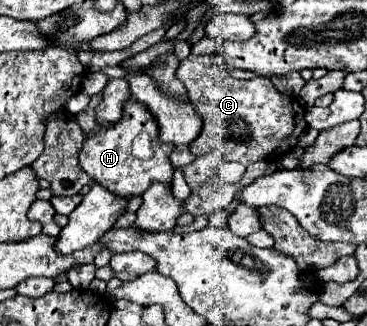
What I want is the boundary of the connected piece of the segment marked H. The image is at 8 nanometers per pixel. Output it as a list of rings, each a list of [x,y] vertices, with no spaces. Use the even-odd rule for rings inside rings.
[[[129,99],[129,103],[123,105],[123,115],[115,123],[115,127],[101,127],[97,133],[93,133],[85,139],[83,149],[79,153],[79,163],[99,185],[103,185],[105,189],[109,189],[111,193],[115,193],[119,197],[129,199],[129,197],[135,197],[135,195],[143,195],[143,191],[153,181],[171,183],[171,177],[173,177],[173,167],[171,167],[171,161],[169,161],[171,151],[173,151],[173,145],[159,141],[159,125],[153,119],[153,113],[143,103]],[[141,131],[149,133],[149,137],[153,139],[155,157],[151,157],[149,161],[141,161],[141,159],[131,155],[133,139]]]

